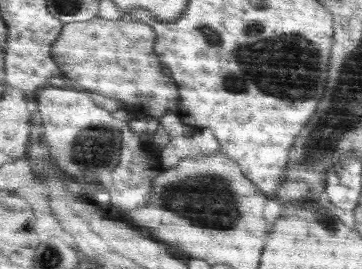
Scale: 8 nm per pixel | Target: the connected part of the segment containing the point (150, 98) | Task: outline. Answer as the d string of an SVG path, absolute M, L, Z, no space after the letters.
M98 17L90 21L66 24L59 41L55 43L55 59L59 61L67 77L80 81L90 92L102 93L124 103L127 116L159 119L168 111L177 113L180 94L174 80L162 71L162 63L155 54L156 41L158 36L150 24L134 19L110 20Z

